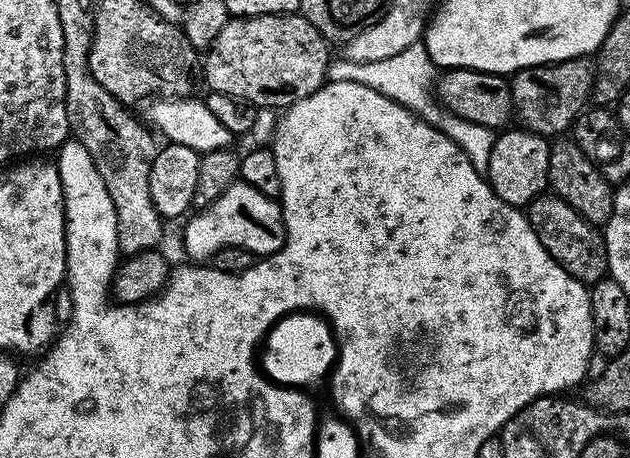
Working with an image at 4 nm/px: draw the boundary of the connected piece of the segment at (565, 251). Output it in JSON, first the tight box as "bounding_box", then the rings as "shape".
{"bounding_box":[527,193,608,285],"shape":[[[545,193],[535,199],[527,208],[528,220],[536,228],[536,236],[550,253],[550,257],[570,277],[579,283],[591,285],[599,279],[605,278],[608,269],[608,254],[604,248],[604,237],[601,228],[594,223],[588,223],[572,208],[565,199],[555,193]]]}

